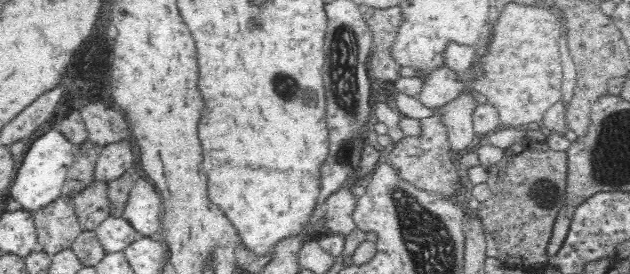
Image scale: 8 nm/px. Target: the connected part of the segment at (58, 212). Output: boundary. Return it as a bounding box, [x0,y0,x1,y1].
[33,197,83,255]

